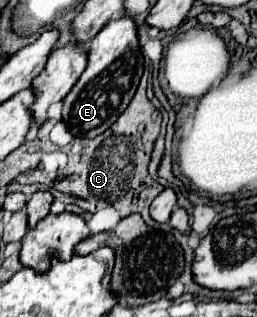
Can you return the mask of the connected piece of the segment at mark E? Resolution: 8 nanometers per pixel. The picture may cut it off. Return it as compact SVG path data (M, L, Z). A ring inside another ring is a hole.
M129 16L103 26L87 46L87 68L63 100L63 122L75 138L95 138L103 134L129 106L141 74L143 56L137 40L137 26Z

